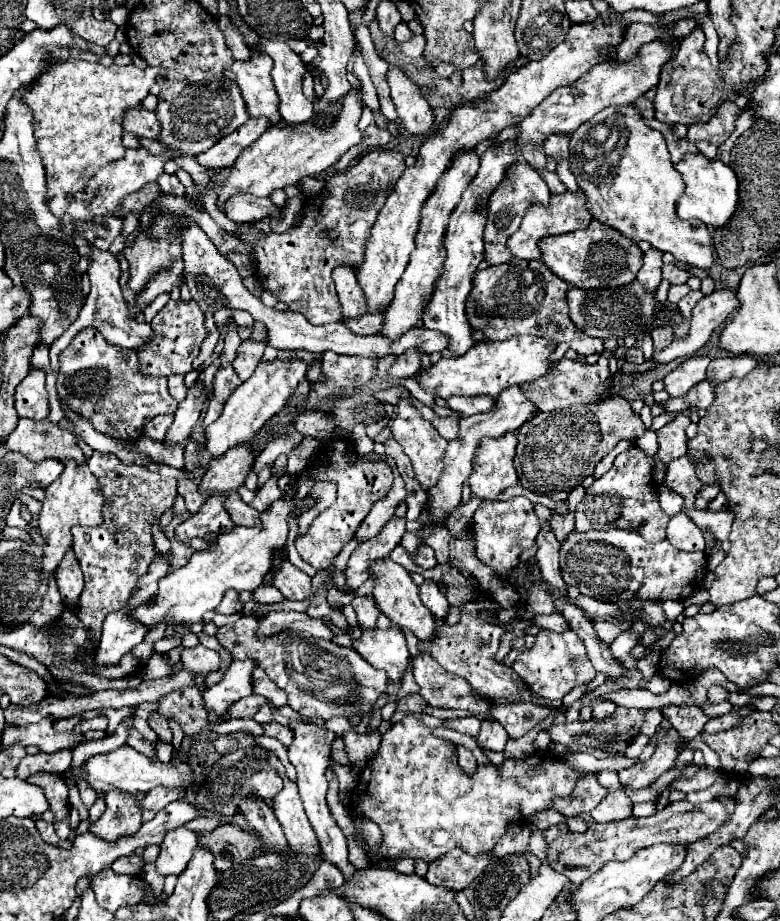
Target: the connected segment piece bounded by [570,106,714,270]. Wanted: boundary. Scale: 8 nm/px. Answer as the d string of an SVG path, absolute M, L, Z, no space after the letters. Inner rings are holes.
M606 108L578 128L570 136L570 172L576 176L594 220L620 230L634 242L646 240L690 266L702 270L712 266L710 232L700 220L678 220L676 202L684 194L684 180L670 160L664 136L646 126L638 108Z

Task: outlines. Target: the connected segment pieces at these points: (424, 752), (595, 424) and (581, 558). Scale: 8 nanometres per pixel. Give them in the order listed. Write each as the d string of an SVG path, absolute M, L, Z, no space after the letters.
M406 716L402 722L396 722L390 726L390 730L384 734L384 740L380 742L380 750L376 752L374 758L370 758L368 762L368 782L366 780L360 780L360 784L352 790L354 792L354 810L360 810L360 814L356 814L356 822L362 824L362 822L376 822L382 830L382 842L378 846L378 858L412 858L412 860L424 860L426 864L432 864L436 858L440 858L442 854L446 854L448 850L452 848L462 848L464 852L476 856L476 854L482 854L490 848L494 848L494 844L500 840L500 836L504 834L506 826L510 822L516 822L520 818L528 818L532 812L538 812L538 810L546 810L552 806L552 798L556 796L568 796L574 788L574 782L576 778L584 776L586 772L582 770L572 770L568 766L564 766L560 760L556 760L550 752L536 752L532 754L530 758L526 760L504 760L504 764L500 768L496 768L494 764L488 764L488 766L478 766L478 772L474 774L474 778L466 776L462 772L462 768L458 766L458 756L456 756L456 744L452 742L446 742L446 740L440 740L440 738L434 738L430 734L430 728L424 726L420 720L416 720L414 716Z
M612 396L600 404L576 404L560 412L540 412L518 430L516 470L520 484L538 494L566 498L578 484L584 482L594 466L620 442L640 438L646 426L628 400Z
M588 530L570 532L560 548L560 570L566 584L578 586L580 594L620 602L620 600L686 600L702 584L708 556L704 552L682 552L668 540L650 544L640 534L628 530Z

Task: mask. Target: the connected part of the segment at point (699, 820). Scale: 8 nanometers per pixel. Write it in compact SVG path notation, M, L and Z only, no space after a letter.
M686 800L672 802L670 806L658 810L650 818L626 818L620 822L606 822L606 824L592 824L586 832L568 832L558 836L552 844L548 844L548 862L550 866L568 876L570 882L580 884L590 874L598 872L610 860L628 860L634 856L636 850L648 848L660 842L668 844L692 844L698 838L712 834L718 826L726 822L726 804L720 800L704 802L704 804L690 804Z

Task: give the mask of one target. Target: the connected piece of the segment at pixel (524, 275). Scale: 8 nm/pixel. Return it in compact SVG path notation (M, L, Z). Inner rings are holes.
M512 260L508 264L490 266L474 274L474 286L466 300L466 316L472 328L484 332L484 340L506 340L518 334L532 334L552 340L554 344L566 342L582 356L600 354L604 342L592 338L572 324L568 316L568 284L552 274L542 260Z

